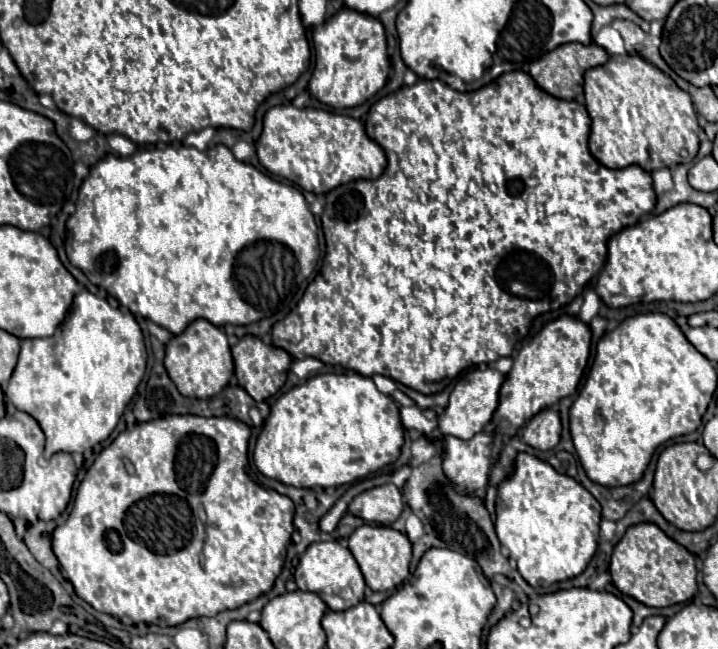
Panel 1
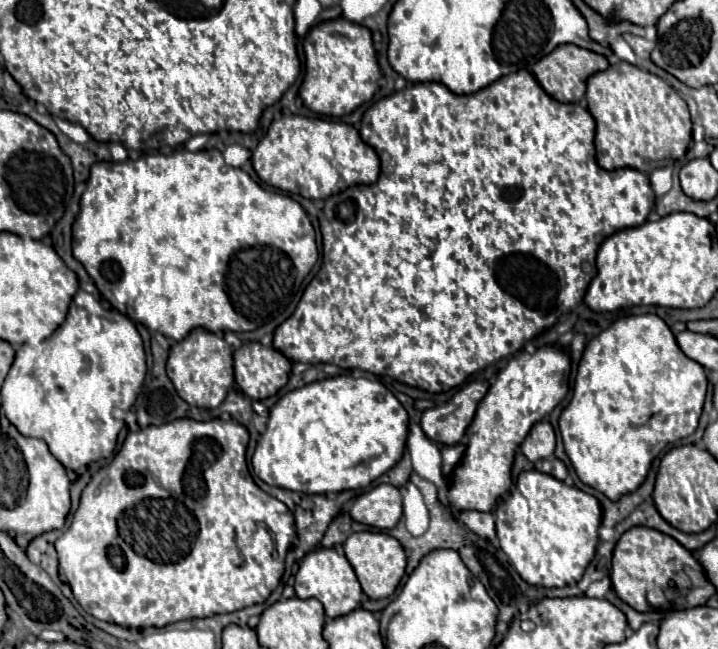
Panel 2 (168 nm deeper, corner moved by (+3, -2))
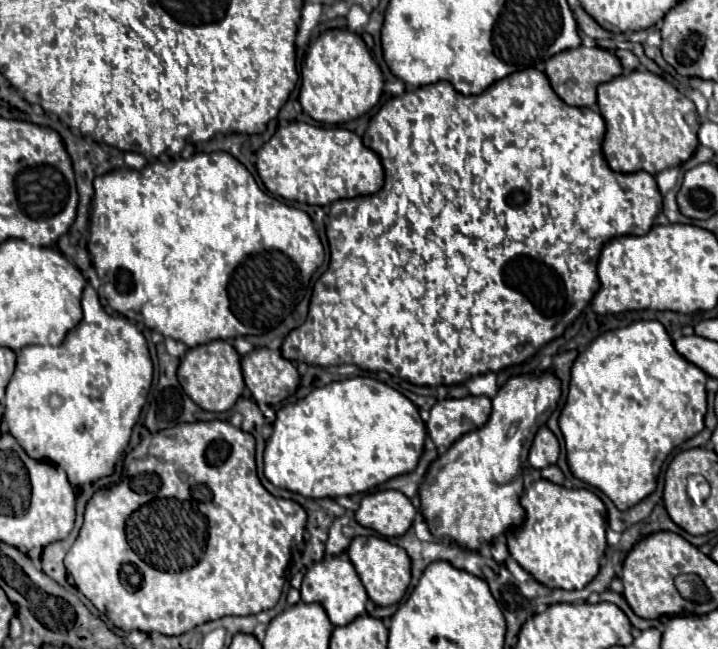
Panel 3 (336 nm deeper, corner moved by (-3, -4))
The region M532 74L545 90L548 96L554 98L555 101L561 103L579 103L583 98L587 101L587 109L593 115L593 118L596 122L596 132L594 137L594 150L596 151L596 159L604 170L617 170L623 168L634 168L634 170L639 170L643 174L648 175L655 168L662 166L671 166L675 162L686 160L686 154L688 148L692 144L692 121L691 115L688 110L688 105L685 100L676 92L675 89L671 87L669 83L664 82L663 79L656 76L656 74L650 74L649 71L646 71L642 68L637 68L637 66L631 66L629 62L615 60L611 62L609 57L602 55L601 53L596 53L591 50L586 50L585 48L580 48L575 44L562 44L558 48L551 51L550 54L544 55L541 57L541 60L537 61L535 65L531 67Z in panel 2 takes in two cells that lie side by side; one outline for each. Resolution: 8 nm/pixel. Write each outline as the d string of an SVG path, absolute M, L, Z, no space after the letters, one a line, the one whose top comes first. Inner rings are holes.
M562 44L550 54L541 57L541 60L531 67L531 71L546 94L555 101L579 103L585 97L587 79L596 72L606 70L610 65L610 58L601 53L580 48L575 44Z
M615 60L606 70L596 72L587 79L584 98L596 122L594 150L597 162L604 170L634 168L648 175L655 168L686 160L688 148L693 142L688 105L669 83L656 74L631 66L629 62Z

